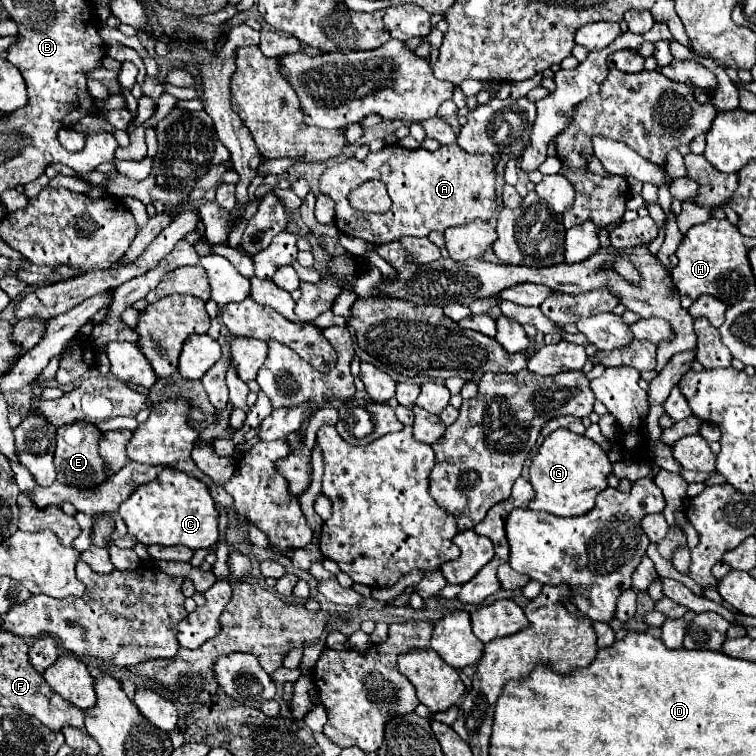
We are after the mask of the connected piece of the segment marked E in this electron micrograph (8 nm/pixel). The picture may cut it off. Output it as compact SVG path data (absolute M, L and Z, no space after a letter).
M71 423L57 429L57 449L55 449L55 467L57 467L57 481L79 489L95 489L109 479L107 461L99 455L99 443L103 439L103 431L89 423Z

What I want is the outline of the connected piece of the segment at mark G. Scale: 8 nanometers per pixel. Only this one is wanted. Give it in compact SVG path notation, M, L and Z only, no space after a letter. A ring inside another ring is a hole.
M557 429L551 435L545 437L543 445L539 447L537 455L533 457L531 463L531 485L535 489L535 499L533 503L529 503L529 509L533 511L547 511L551 515L559 515L559 517L575 517L575 515L585 515L587 511L593 509L595 505L595 497L599 491L603 491L607 487L607 475L611 473L611 461L607 459L605 451L601 449L601 445L597 445L595 441L591 441L585 435L577 435L565 429Z

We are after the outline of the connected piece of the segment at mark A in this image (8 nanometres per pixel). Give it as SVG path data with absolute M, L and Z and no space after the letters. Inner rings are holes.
M457 143L443 145L437 151L385 145L381 151L369 153L365 161L351 157L345 163L327 167L321 175L321 193L327 193L335 201L335 225L341 233L361 237L373 245L383 245L403 235L427 237L431 231L443 233L447 227L465 225L475 219L489 221L497 209L495 179L493 155L469 155L461 151ZM369 179L379 179L387 185L393 201L389 211L363 213L349 205L349 191Z

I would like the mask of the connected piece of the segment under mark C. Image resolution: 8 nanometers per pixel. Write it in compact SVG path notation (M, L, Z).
M165 469L155 481L137 487L131 497L119 505L119 515L127 525L127 533L143 545L185 545L189 549L209 549L219 539L219 513L205 483L177 469Z

